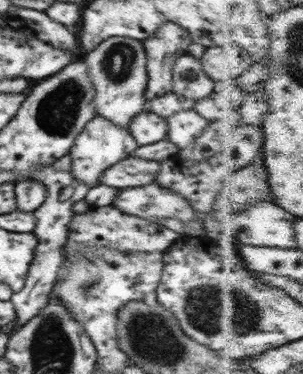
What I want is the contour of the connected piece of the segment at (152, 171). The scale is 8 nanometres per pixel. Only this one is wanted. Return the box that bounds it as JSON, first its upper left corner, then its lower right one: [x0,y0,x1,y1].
[99,153,160,188]

